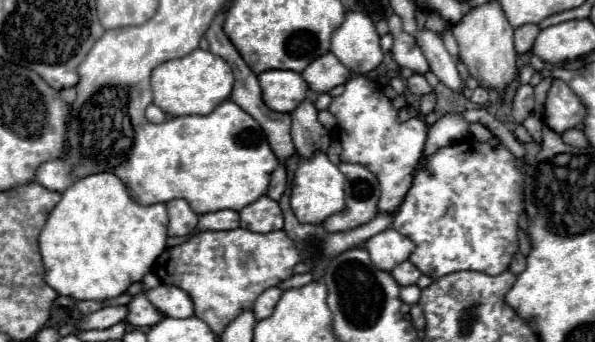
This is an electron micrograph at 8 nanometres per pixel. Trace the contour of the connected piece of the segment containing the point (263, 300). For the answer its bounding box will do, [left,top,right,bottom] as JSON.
[254,287,282,321]

